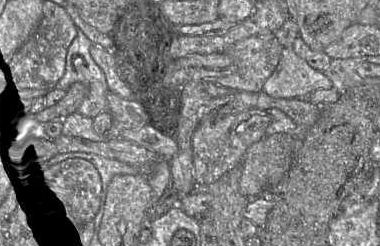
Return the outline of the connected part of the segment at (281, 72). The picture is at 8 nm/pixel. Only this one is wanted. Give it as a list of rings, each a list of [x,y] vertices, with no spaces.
[[[283,48],[279,63],[265,81],[262,92],[277,99],[297,99],[331,87],[332,82],[323,72],[310,67],[293,48]]]

